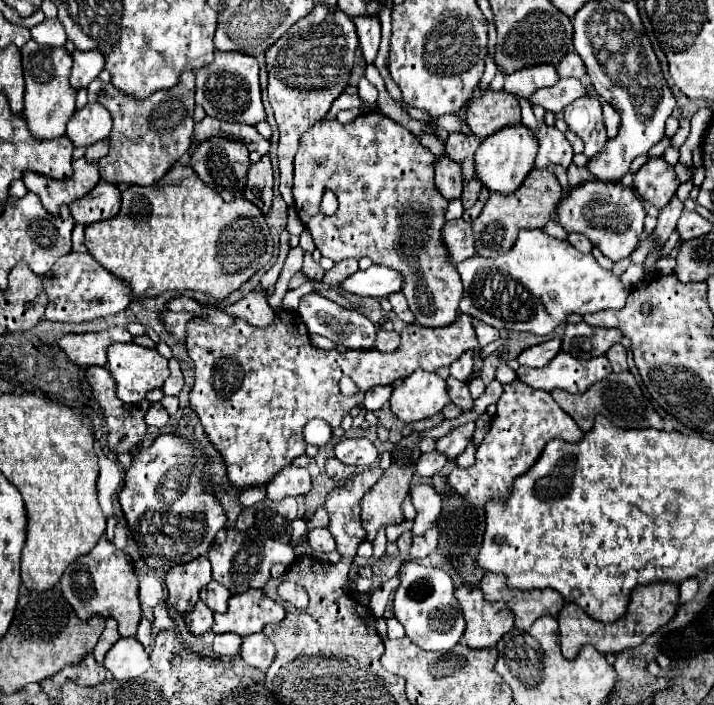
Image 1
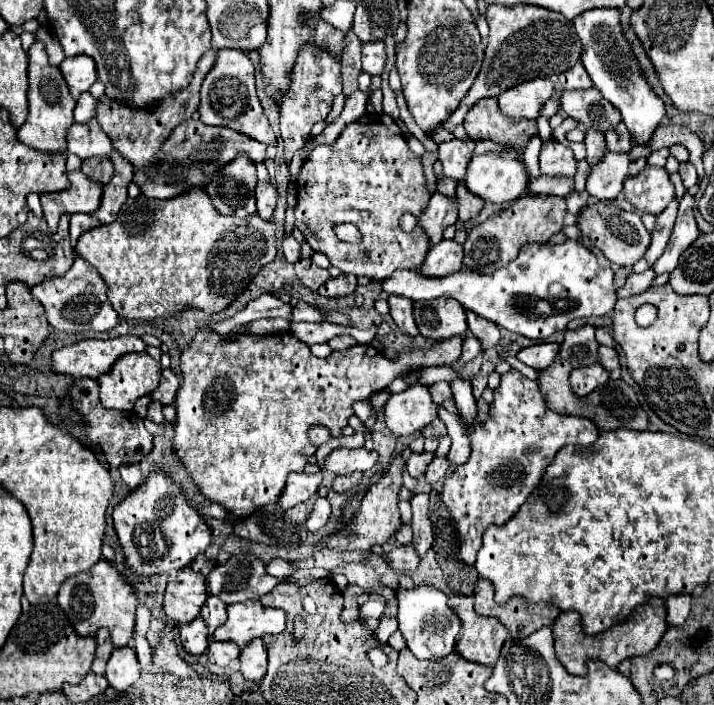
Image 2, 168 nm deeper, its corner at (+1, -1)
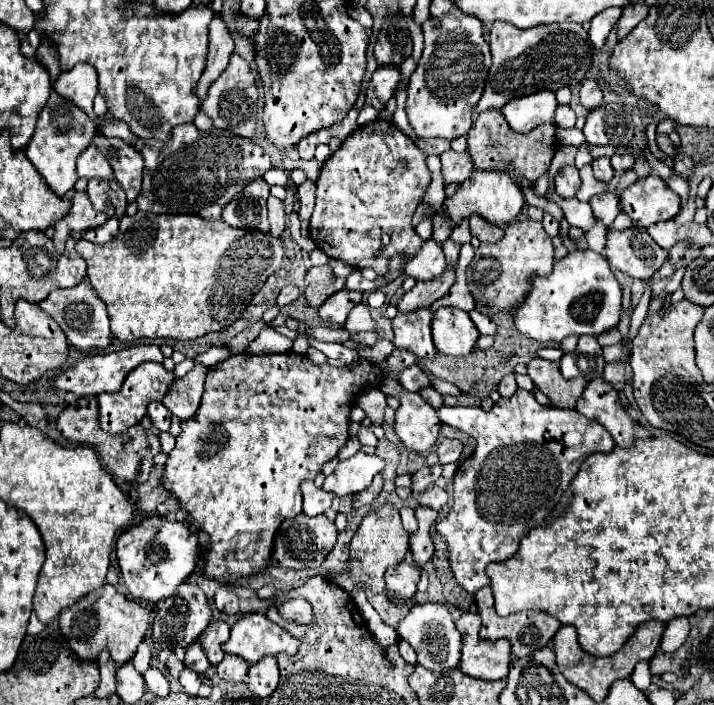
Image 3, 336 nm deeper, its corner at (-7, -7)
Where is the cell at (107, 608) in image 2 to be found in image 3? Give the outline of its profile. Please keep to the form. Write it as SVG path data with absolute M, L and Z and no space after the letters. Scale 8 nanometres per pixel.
M108 582L102 588L98 588L98 592L82 596L78 604L72 604L70 608L64 608L60 612L60 630L68 638L72 652L76 652L84 660L98 658L98 654L104 648L108 648L112 660L116 660L116 664L124 664L134 656L138 644L146 636L148 626L150 626L150 610L126 598Z

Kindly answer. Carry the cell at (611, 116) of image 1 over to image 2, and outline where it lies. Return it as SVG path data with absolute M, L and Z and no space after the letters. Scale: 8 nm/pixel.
M624 122L622 126L618 126L618 130L610 130L610 134L606 134L606 148L610 152L628 152L632 148L632 142L630 142L630 132L626 130Z

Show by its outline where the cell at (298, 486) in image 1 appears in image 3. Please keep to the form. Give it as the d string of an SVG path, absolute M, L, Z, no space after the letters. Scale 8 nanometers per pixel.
M302 482L302 496L304 496L304 514L306 516L324 514L324 510L328 510L334 500L332 492L316 488L314 482Z

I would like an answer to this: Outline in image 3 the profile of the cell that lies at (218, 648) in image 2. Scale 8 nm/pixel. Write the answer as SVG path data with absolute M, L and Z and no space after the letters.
M224 656L224 660L216 666L218 668L218 676L222 680L230 680L230 682L244 682L250 664L246 664L246 660L238 658L238 656Z

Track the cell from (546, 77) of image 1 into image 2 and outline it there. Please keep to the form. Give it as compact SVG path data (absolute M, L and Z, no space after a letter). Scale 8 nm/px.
M542 78L538 82L524 82L522 86L514 86L514 90L506 90L506 94L498 96L500 110L508 118L538 120L540 110L552 96L552 92L554 92L552 80Z

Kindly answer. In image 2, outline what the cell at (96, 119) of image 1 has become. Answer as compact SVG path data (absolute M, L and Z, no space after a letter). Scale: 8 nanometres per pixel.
M96 120L86 126L74 124L68 130L68 152L80 156L82 160L92 156L108 156L110 150L110 138L106 138Z

